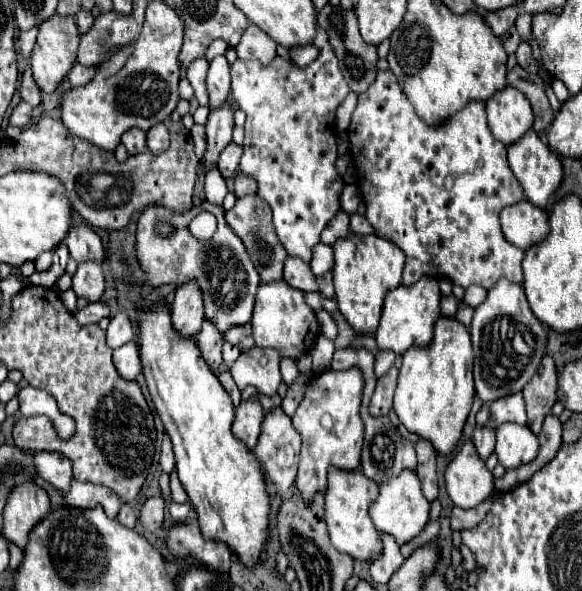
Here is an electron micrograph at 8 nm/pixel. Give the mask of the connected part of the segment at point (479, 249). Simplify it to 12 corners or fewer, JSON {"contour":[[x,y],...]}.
{"contour":[[394,73],[350,151],[376,235],[424,275],[522,283],[524,199],[482,101],[428,127]]}

